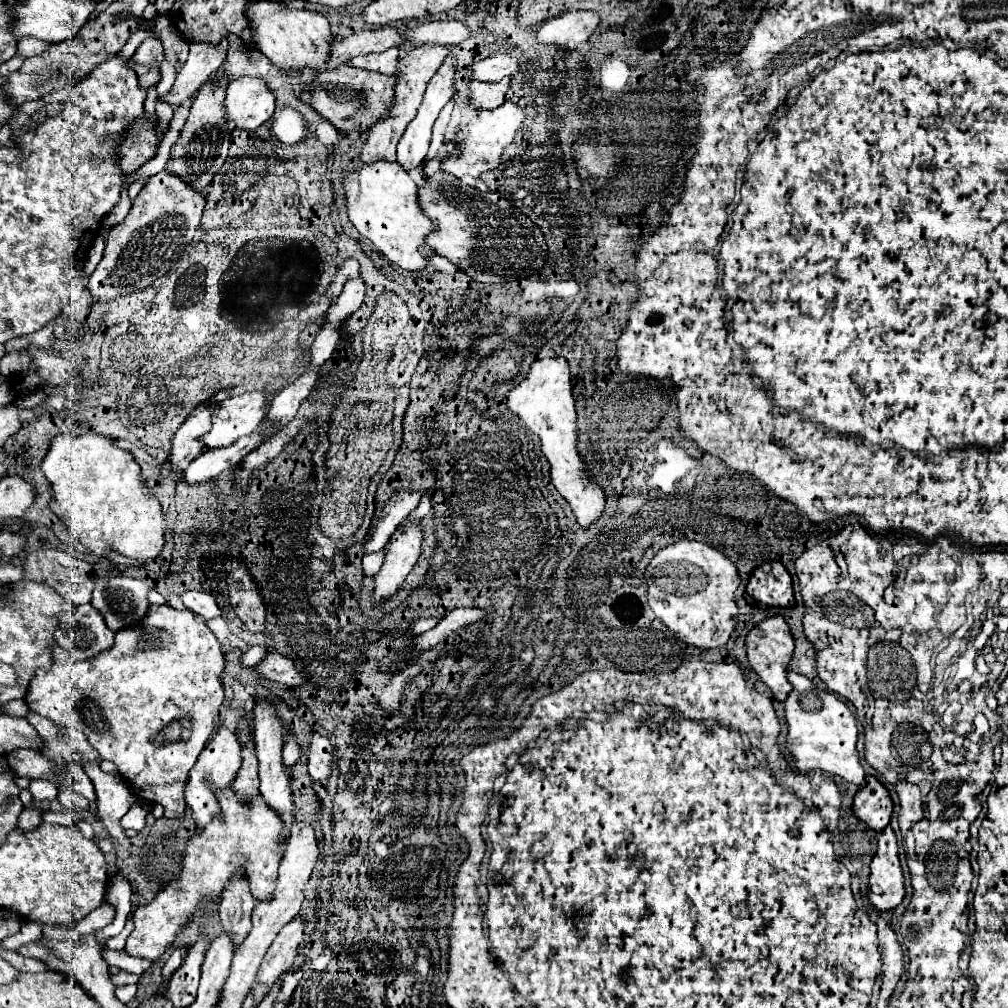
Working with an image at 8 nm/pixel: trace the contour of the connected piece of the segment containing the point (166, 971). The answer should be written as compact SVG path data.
M178 948L171 953L168 961L162 969L162 977L167 982L172 974L182 965L183 959L187 954L186 949Z

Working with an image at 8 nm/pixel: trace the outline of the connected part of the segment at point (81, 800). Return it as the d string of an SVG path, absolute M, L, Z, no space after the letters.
M60 789L60 803L64 805L64 807L70 807L70 809L74 809L74 811L84 811L88 805L90 805L90 801L86 799L86 797L82 797L82 795L78 795L78 793L72 793L72 791L68 791L68 789Z

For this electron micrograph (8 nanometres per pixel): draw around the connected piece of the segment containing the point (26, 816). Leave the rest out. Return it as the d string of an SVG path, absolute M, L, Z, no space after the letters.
M24 809L22 811L22 815L20 815L20 819L24 819L24 825L20 825L20 829L22 831L32 831L32 829L36 829L40 823L42 823L42 813L44 811L32 811L32 809Z

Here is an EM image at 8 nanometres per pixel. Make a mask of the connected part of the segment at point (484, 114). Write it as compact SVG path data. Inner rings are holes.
M506 101L498 109L480 111L478 119L466 127L464 145L458 147L458 155L446 157L442 161L442 169L446 173L458 177L458 179L464 179L464 177L478 179L482 173L496 169L498 163L500 163L500 157L502 157L502 149L508 147L514 141L518 129L524 125L524 119L526 119L524 109L518 107L518 105L514 105L512 101Z

